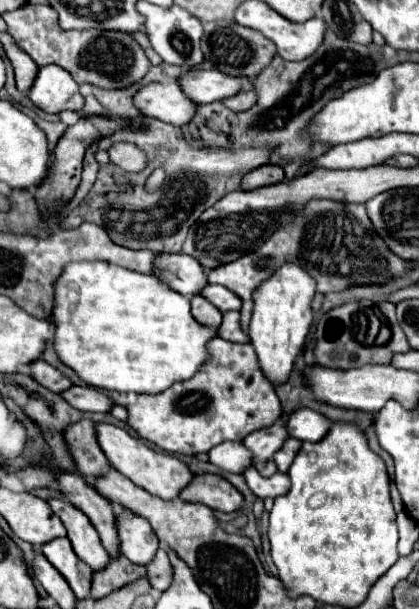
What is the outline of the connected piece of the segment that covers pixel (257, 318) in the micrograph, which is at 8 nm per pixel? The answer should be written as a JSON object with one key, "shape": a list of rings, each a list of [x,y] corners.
{"shape":[[[291,261],[275,269],[275,273],[267,281],[263,281],[253,293],[249,337],[259,357],[259,367],[273,385],[287,381],[293,361],[305,343],[305,337],[313,323],[311,301],[315,293],[317,293],[315,279],[301,265],[295,265]]]}

